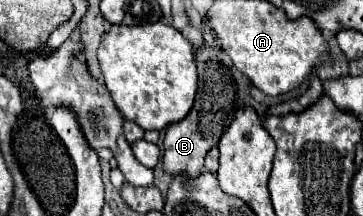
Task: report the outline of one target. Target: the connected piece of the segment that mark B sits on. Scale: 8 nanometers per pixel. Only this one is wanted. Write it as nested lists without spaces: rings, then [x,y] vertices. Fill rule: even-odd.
[[[202,43],[202,47],[196,51],[198,93],[196,93],[194,107],[182,121],[172,123],[172,125],[166,127],[162,163],[164,163],[164,169],[170,175],[178,175],[178,173],[184,173],[188,177],[200,175],[208,149],[218,145],[220,135],[228,129],[228,125],[232,123],[234,113],[238,109],[236,83],[232,79],[230,67],[222,65],[222,61],[218,59],[218,53],[220,51],[210,43]]]

